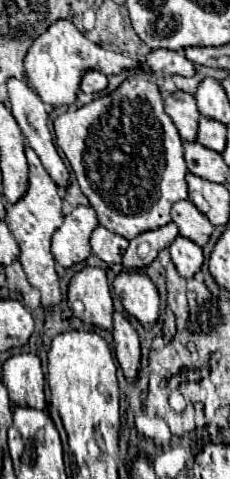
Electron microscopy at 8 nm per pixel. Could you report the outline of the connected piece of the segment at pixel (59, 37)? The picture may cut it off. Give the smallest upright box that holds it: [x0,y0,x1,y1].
[24,19,138,107]

